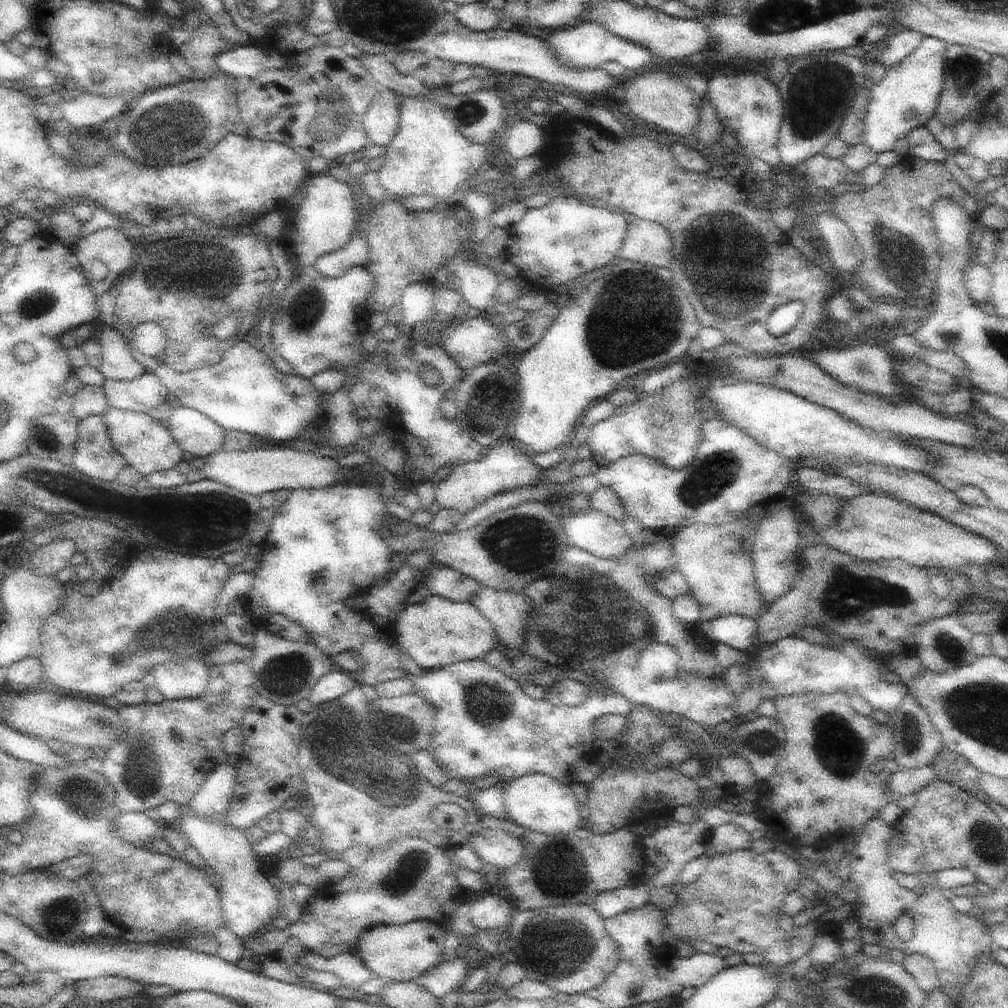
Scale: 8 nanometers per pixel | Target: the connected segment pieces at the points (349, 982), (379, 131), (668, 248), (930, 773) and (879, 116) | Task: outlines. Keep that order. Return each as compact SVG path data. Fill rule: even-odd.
M344 951L332 958L324 958L319 954L304 952L298 958L298 965L306 970L311 968L318 971L328 971L336 974L341 984L348 988L359 988L376 976L361 960L356 951Z
M379 88L364 117L371 144L389 145L398 134L401 119L399 93Z
M635 218L629 221L620 258L652 266L668 266L672 260L672 246L670 234L662 225Z
M933 762L918 768L902 769L894 771L889 782L889 787L902 796L918 794L928 783L937 779L937 772Z
M924 37L920 46L912 54L891 66L883 79L876 86L871 87L866 132L863 134L862 141L872 150L878 154L892 151L897 140L907 136L915 128L924 127L934 116L945 81L947 45L947 42L939 38Z

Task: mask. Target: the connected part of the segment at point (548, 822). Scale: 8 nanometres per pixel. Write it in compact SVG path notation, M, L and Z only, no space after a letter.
M542 773L522 775L503 785L503 804L509 818L524 829L555 835L568 834L580 827L583 806L576 799L574 786Z

